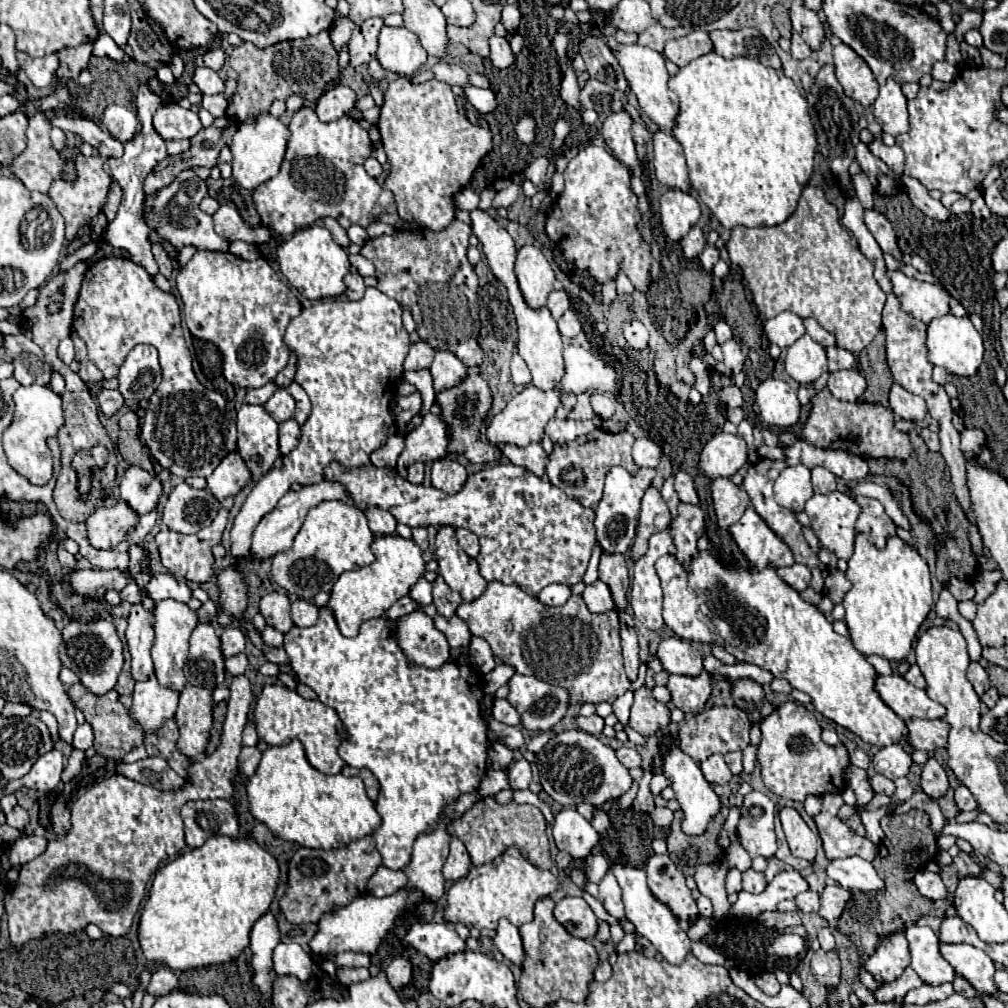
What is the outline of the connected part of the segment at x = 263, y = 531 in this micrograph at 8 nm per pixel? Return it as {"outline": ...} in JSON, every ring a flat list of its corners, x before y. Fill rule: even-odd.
{"outline":[[322,481,322,483,316,483,316,485,308,485,308,487,302,487,300,491,288,491,286,495,280,497,278,505,260,519,260,523,256,525,254,533,252,533,252,545,250,545,250,557,246,561,264,561,264,559,270,559,274,557,276,553,282,553,282,551,288,551,292,547,292,541,296,537,296,533,300,531,302,523,304,523,304,517,306,513,316,507,318,503,322,501,332,501,332,499,342,499,346,501,348,505,352,505,350,497,346,495,346,489,340,485,340,483,330,483,330,481]]}

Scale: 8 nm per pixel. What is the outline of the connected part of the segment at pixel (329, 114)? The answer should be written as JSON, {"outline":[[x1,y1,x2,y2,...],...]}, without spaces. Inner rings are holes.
{"outline":[[334,85,332,89,328,89,322,95,322,99,316,103,314,111,320,121,336,121,336,119,344,117,356,105,356,101,358,101,358,97,350,87]]}

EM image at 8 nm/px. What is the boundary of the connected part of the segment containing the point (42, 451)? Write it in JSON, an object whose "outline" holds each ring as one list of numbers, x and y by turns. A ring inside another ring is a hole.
{"outline":[[32,383,28,387,18,387,14,393,14,405,14,421,4,431,4,451,8,463,30,483,46,485,52,477,52,453,46,445,46,439,56,437,56,431,62,425,62,399,46,385]]}

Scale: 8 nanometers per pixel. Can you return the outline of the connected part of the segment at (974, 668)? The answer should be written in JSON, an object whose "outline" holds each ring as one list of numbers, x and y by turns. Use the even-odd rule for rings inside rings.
{"outline":[[970,663,970,667,968,667,968,681,974,685,974,691,976,691,978,697,982,697,984,691,990,687,988,673,984,671,984,667,980,663]]}

